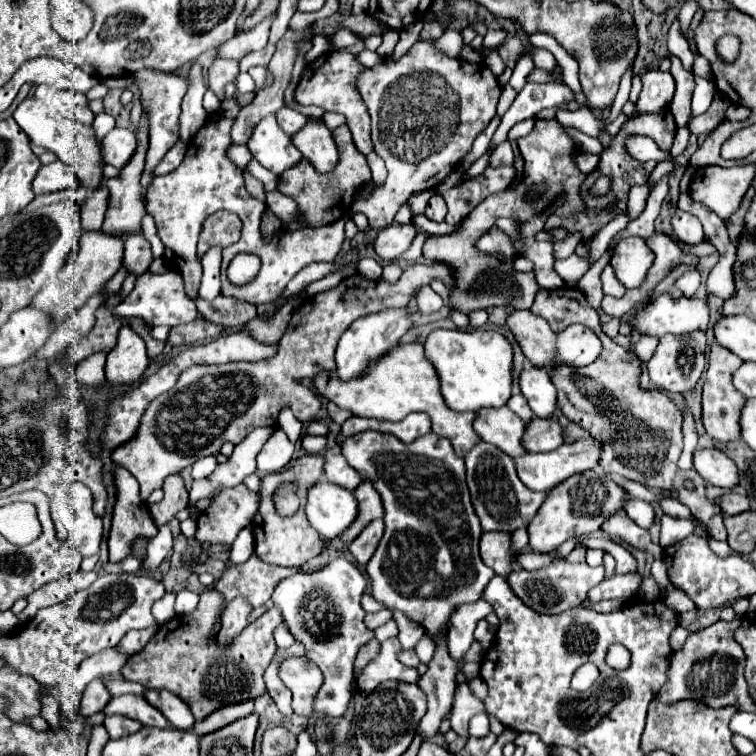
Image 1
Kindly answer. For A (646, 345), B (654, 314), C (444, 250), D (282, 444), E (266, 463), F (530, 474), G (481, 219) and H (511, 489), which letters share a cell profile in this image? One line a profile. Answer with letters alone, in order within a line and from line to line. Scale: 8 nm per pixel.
A
B
C G
D E
F
H

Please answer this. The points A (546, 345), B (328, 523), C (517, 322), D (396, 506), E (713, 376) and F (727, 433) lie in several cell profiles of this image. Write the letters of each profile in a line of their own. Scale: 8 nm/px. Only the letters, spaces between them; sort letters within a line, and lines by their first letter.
A C
B
D
E F

